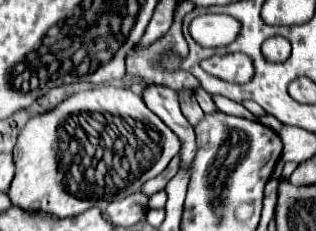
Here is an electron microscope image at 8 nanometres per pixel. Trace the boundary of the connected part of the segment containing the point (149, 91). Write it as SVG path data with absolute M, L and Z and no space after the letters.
M146 86L142 92L144 104L162 118L162 122L174 130L174 134L180 138L182 146L180 146L180 168L190 172L192 170L192 162L194 162L194 154L198 150L196 146L196 134L194 128L188 124L188 120L184 118L184 114L180 112L178 106L178 98L176 92L172 88L166 86Z

